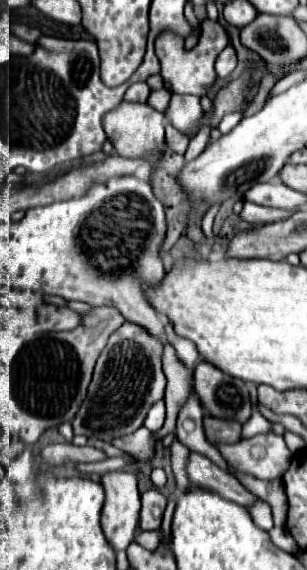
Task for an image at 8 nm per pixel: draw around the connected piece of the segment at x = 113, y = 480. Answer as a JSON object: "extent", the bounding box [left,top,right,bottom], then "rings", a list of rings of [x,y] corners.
{"extent":[102,470,140,552],"rings":[[[132,470],[108,472],[102,476],[106,502],[102,508],[102,530],[114,552],[126,550],[134,540],[140,520],[138,474]]]}

